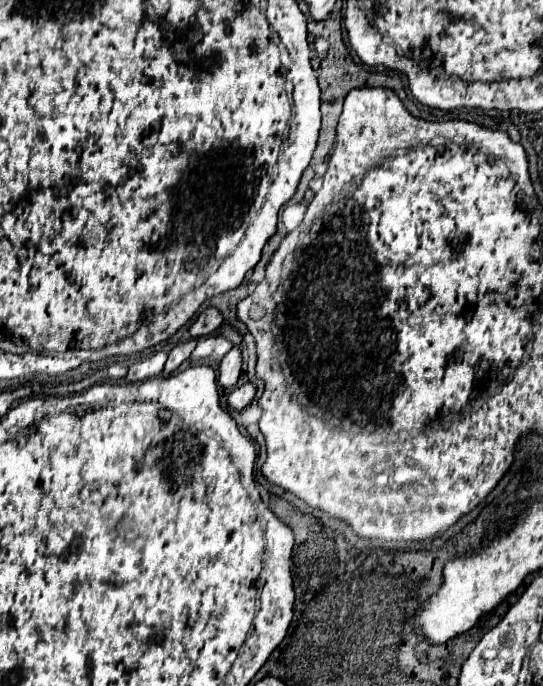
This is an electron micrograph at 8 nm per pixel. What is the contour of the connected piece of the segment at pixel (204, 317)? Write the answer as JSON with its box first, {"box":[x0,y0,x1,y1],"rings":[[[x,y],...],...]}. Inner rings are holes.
{"box":[190,306,222,338],"rings":[[[208,306],[206,310],[202,310],[200,314],[198,314],[198,318],[194,320],[194,324],[190,326],[190,336],[192,338],[202,338],[202,336],[208,336],[208,334],[212,334],[220,324],[222,324],[222,314],[220,314],[220,310],[218,308],[212,308],[212,306]]]}

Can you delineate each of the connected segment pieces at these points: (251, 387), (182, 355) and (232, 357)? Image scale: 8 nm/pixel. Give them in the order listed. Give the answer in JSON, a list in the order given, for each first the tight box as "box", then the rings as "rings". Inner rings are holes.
[{"box":[228,382,256,410],"rings":[[[246,382],[246,384],[242,384],[242,386],[238,386],[238,388],[234,388],[234,390],[230,392],[228,404],[230,404],[234,410],[242,410],[242,408],[246,408],[246,406],[252,402],[254,394],[256,394],[256,384]]]},{"box":[164,340,196,374],"rings":[[[188,340],[188,342],[182,342],[178,346],[172,348],[172,352],[168,354],[168,360],[166,360],[166,366],[164,366],[164,374],[172,374],[174,370],[178,370],[178,366],[190,358],[192,350],[196,348],[196,340]]]},{"box":[218,346,242,388],"rings":[[[234,346],[228,356],[224,356],[224,360],[220,362],[220,374],[218,374],[218,382],[224,386],[224,388],[232,388],[238,378],[240,378],[240,372],[242,372],[242,354],[240,354],[240,348]]]}]

